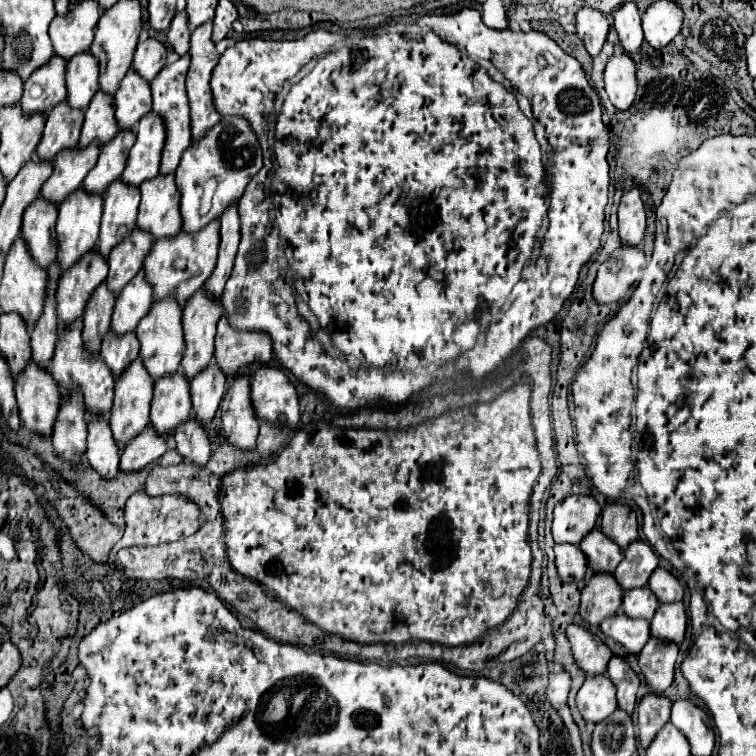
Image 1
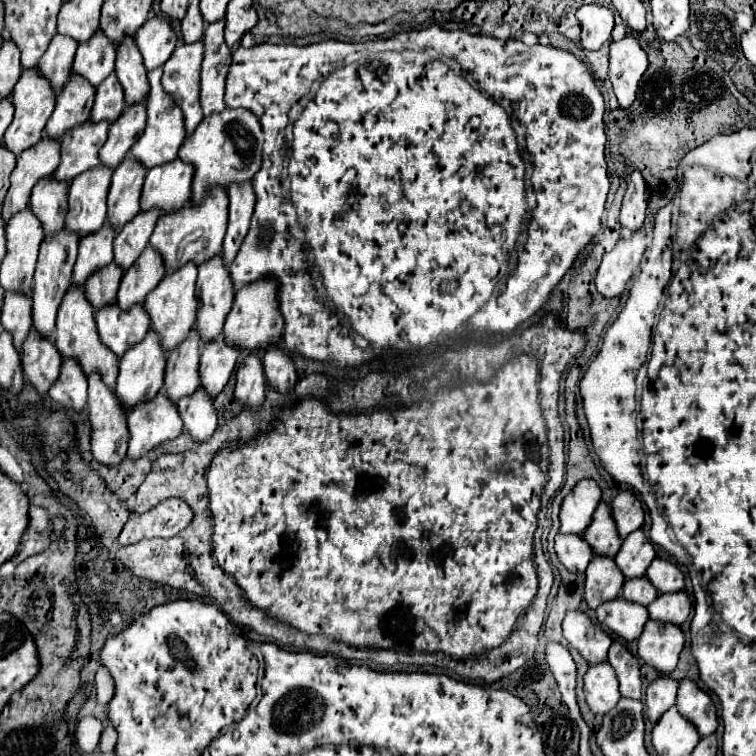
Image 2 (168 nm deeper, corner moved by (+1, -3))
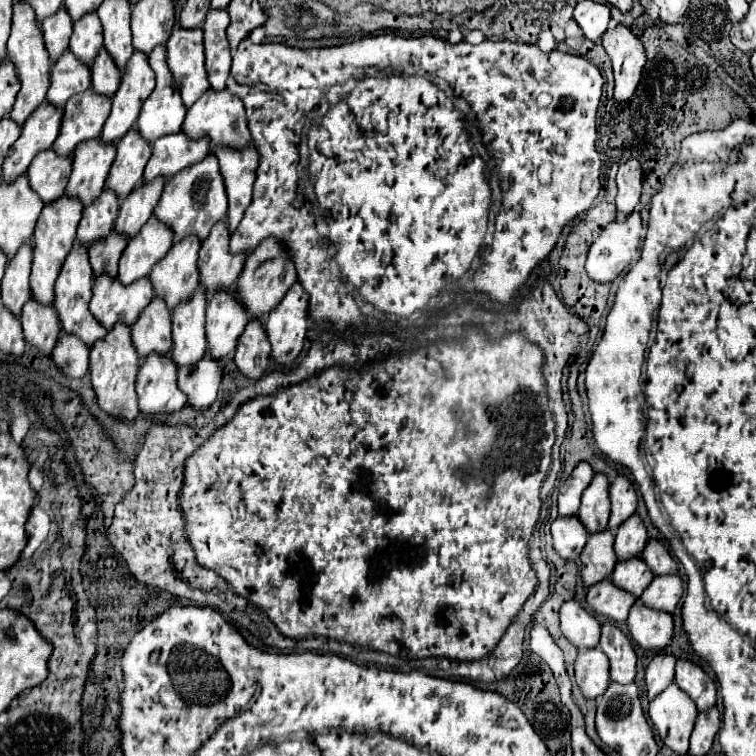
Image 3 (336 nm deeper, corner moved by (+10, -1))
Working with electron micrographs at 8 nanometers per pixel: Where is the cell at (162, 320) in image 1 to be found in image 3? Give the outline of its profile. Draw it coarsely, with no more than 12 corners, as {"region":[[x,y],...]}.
{"region":[[198,237],[174,243],[150,273],[170,309],[198,285]]}

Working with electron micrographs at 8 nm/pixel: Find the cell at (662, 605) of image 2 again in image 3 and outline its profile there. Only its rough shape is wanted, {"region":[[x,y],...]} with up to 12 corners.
{"region":[[680,575],[656,577],[642,593],[646,607],[672,613],[682,593]]}

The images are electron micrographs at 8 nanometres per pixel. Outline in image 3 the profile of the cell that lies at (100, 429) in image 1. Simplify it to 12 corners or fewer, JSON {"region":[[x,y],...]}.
{"region":[[116,325],[90,351],[98,405],[138,415],[140,361],[130,325]]}

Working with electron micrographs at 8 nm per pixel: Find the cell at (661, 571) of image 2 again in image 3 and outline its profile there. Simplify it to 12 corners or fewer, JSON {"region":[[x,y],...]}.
{"region":[[660,539],[642,551],[654,575],[676,573],[676,561]]}

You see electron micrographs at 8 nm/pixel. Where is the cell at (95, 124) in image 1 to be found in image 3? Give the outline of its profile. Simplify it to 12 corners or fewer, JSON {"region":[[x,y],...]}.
{"region":[[102,47],[92,65],[92,87],[114,95],[120,85],[114,59]]}

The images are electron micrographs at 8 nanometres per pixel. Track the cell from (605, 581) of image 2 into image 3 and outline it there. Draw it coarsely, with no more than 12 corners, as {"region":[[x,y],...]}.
{"region":[[592,533],[580,553],[584,587],[608,579],[618,561],[614,533]]}

